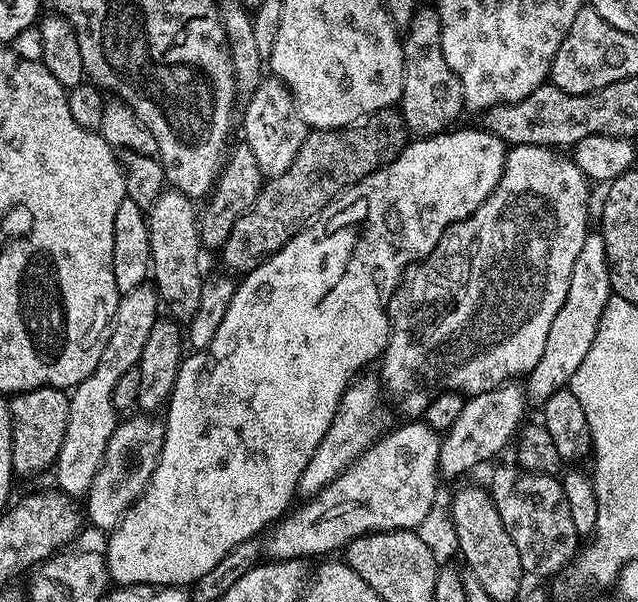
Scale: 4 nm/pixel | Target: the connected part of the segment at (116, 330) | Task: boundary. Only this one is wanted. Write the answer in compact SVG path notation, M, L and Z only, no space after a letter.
M144 285L120 294L115 316L111 318L101 349L101 357L97 361L97 369L93 369L93 373L76 385L69 395L69 425L65 429L65 441L53 468L53 476L59 482L56 483L58 490L72 497L83 497L93 485L93 477L97 477L101 469L109 437L113 437L115 432L117 412L113 405L113 389L125 373L138 368L141 349L145 349L145 340L160 317L161 300L154 286Z

